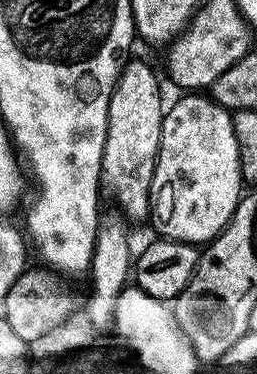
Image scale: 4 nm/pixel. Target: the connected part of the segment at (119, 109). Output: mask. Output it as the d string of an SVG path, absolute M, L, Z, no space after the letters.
M133 59L120 68L117 85L113 88L113 96L109 100L109 124L101 162L101 179L109 186L111 194L117 198L119 206L125 210L129 219L148 220L151 215L151 192L154 190L153 170L157 168L157 150L161 140L161 91L157 88L157 75L141 59Z

